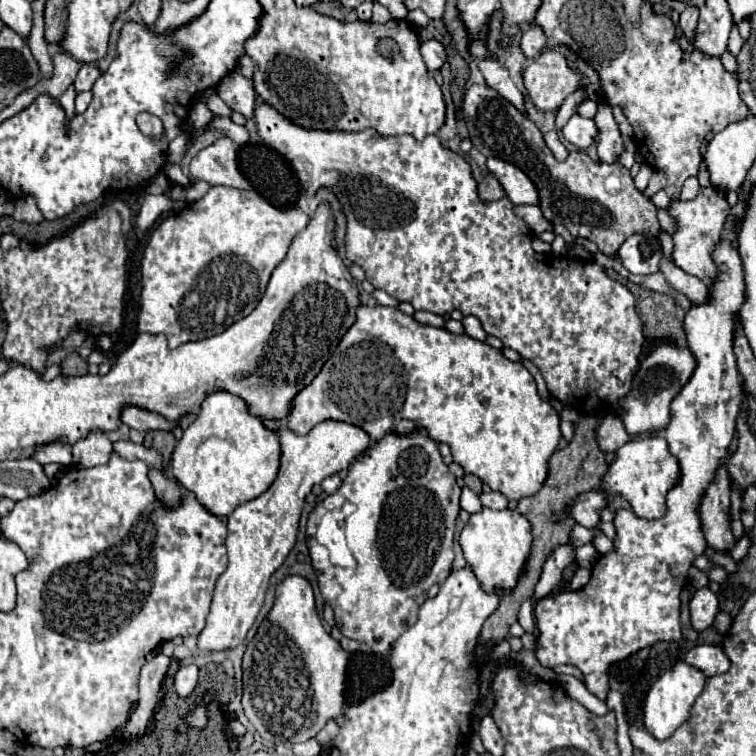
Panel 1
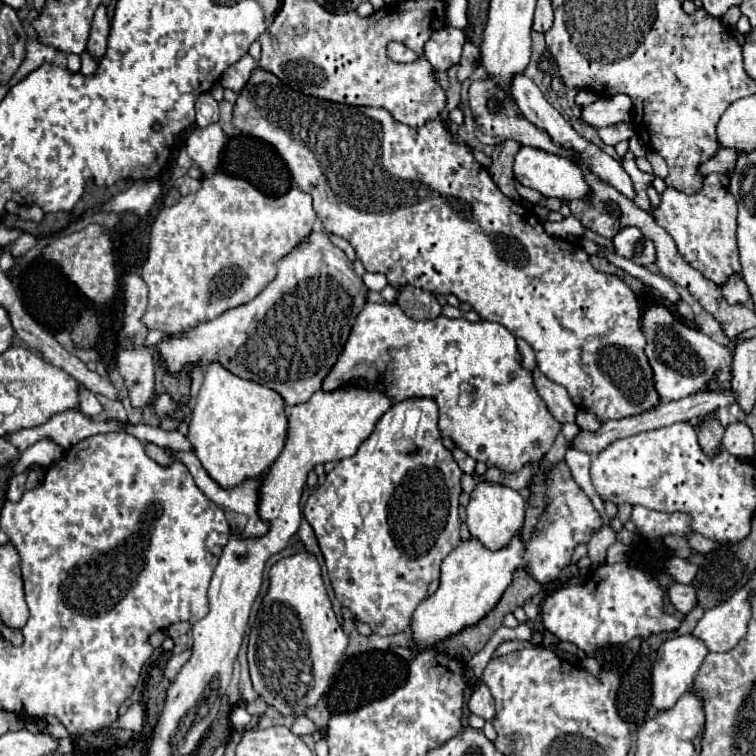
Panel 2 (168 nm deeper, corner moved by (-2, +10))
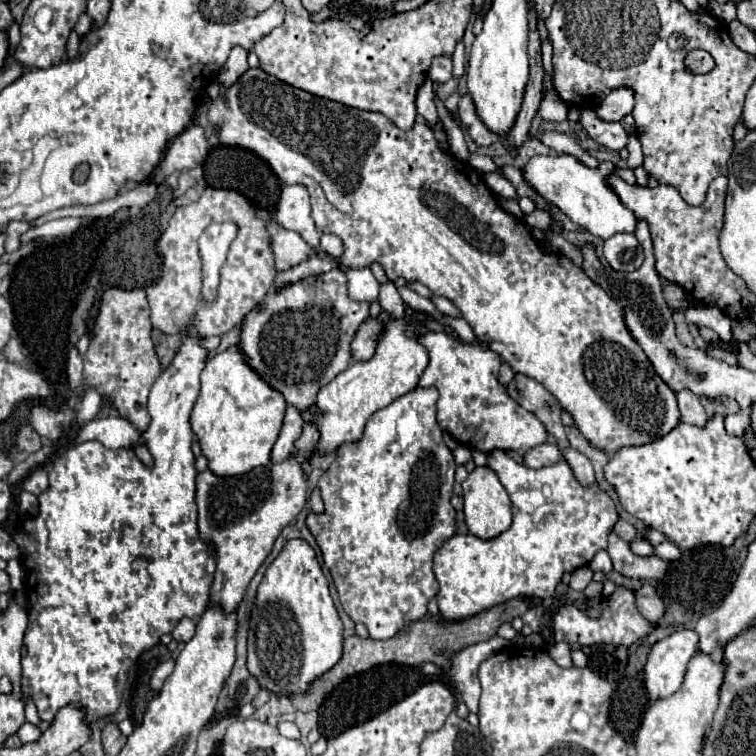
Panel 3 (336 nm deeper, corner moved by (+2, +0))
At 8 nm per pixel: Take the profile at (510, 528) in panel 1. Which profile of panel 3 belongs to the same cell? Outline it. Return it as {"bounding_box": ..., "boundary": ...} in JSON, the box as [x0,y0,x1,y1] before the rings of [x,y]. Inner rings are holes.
{"bounding_box":[463,466,511,540],"boundary":[[[477,466],[473,472],[469,472],[467,480],[463,482],[463,500],[465,500],[465,522],[471,534],[483,540],[491,540],[511,526],[509,494],[489,466]]]}

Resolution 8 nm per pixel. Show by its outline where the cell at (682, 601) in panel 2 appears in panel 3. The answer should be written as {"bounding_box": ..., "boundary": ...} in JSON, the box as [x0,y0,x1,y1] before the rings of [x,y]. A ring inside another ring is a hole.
{"bounding_box":[635,582,665,624],"boundary":[[[643,582],[643,586],[639,590],[635,590],[635,604],[637,610],[651,622],[657,624],[659,618],[665,612],[665,606],[661,602],[661,598],[655,592],[655,586],[651,582]]]}

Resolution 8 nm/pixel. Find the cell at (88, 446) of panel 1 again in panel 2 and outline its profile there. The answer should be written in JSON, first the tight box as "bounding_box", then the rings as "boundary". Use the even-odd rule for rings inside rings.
{"bounding_box":[79,388,101,418],"boundary":[[[81,388],[81,392],[79,392],[79,402],[81,402],[81,412],[83,412],[87,418],[93,418],[93,416],[101,414],[101,404],[97,402],[95,394],[89,392],[87,388]]]}

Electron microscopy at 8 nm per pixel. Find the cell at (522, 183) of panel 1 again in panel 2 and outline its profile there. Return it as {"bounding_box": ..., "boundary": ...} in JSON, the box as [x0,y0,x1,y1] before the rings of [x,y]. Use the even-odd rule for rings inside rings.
{"bounding_box":[513,148,589,200],"boundary":[[[519,148],[519,152],[515,154],[515,164],[513,164],[513,172],[515,172],[515,180],[527,188],[533,188],[537,192],[541,192],[543,196],[551,196],[551,198],[565,198],[565,200],[573,200],[573,198],[583,198],[589,194],[589,186],[583,180],[583,174],[579,170],[579,166],[575,166],[571,160],[537,150],[537,148]]]}

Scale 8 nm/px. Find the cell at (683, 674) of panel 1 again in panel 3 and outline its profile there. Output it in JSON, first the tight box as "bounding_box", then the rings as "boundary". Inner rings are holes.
{"bounding_box":[645,628,699,700],"boundary":[[[693,628],[675,630],[673,634],[655,642],[645,664],[645,688],[651,700],[675,694],[687,670],[687,662],[699,650],[699,638]]]}

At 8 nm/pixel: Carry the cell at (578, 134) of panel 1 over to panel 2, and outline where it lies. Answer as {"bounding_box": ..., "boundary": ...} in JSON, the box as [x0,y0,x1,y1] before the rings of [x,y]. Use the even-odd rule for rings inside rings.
{"bounding_box":[581,94,633,128],"boundary":[[[617,94],[607,102],[593,102],[581,110],[581,120],[593,128],[607,128],[619,122],[631,122],[633,104],[625,94]]]}

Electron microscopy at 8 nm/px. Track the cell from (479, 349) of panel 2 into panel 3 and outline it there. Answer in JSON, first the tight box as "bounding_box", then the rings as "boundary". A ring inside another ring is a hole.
{"bounding_box":[419,332,547,454],"boundary":[[[445,332],[423,334],[419,342],[429,350],[431,358],[419,386],[435,386],[439,390],[437,421],[445,432],[485,454],[493,450],[525,454],[529,448],[547,440],[547,430],[537,416],[511,400],[505,386],[499,384],[497,372],[501,358],[493,350],[481,344],[463,344]]]}

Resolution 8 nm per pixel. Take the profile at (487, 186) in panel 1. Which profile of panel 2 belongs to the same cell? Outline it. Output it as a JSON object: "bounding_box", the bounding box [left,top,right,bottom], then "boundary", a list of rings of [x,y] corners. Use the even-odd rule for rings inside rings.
{"bounding_box":[487,140,521,202],"boundary":[[[505,140],[495,146],[491,154],[491,166],[487,168],[499,190],[509,196],[511,200],[519,202],[519,194],[515,190],[515,178],[513,178],[513,156],[521,146],[515,140]]]}

